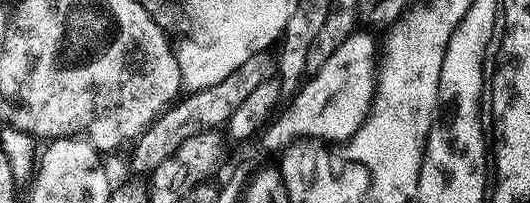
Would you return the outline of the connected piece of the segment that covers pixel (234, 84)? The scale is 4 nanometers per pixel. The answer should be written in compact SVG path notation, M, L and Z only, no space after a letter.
M271 51L258 53L253 55L253 59L245 59L245 63L241 63L228 77L221 79L221 83L184 96L184 101L176 100L134 138L135 150L131 153L131 169L135 173L132 174L150 174L163 160L169 160L174 155L183 140L205 130L226 126L233 111L237 111L237 107L241 107L241 103L245 103L245 99L249 99L249 95L253 95L253 91L257 91L261 83L272 80L276 73L276 54Z

